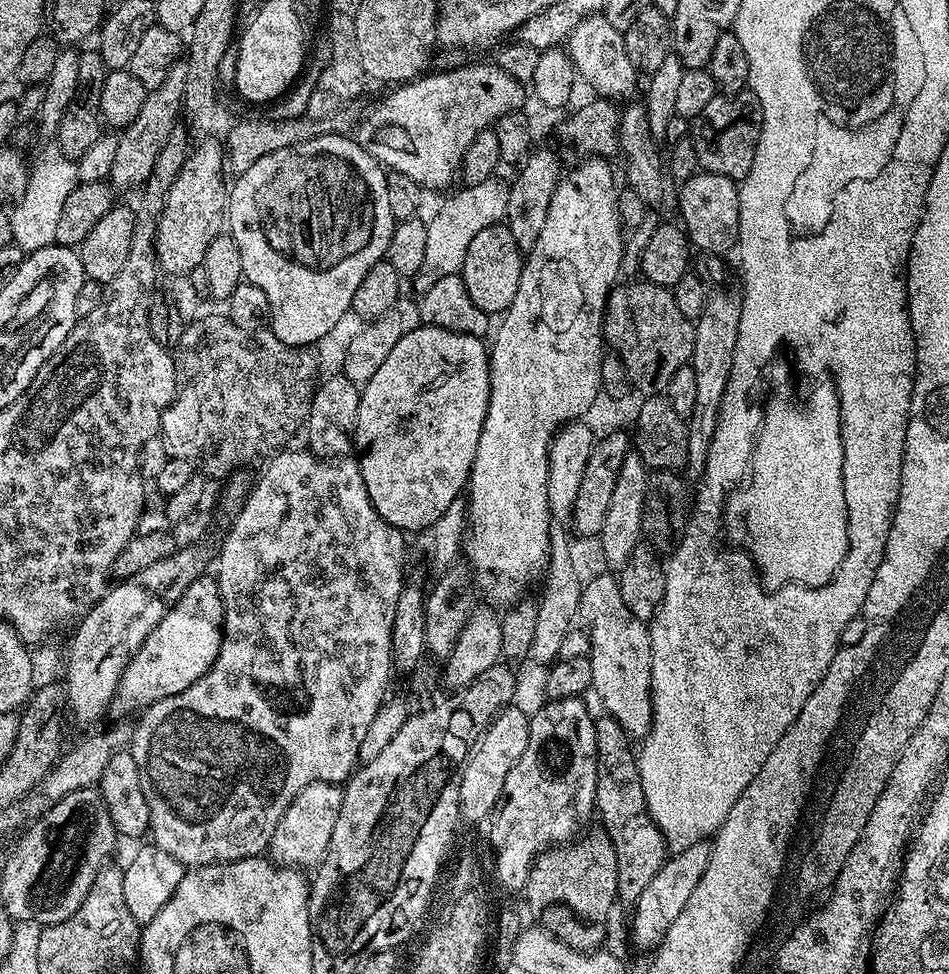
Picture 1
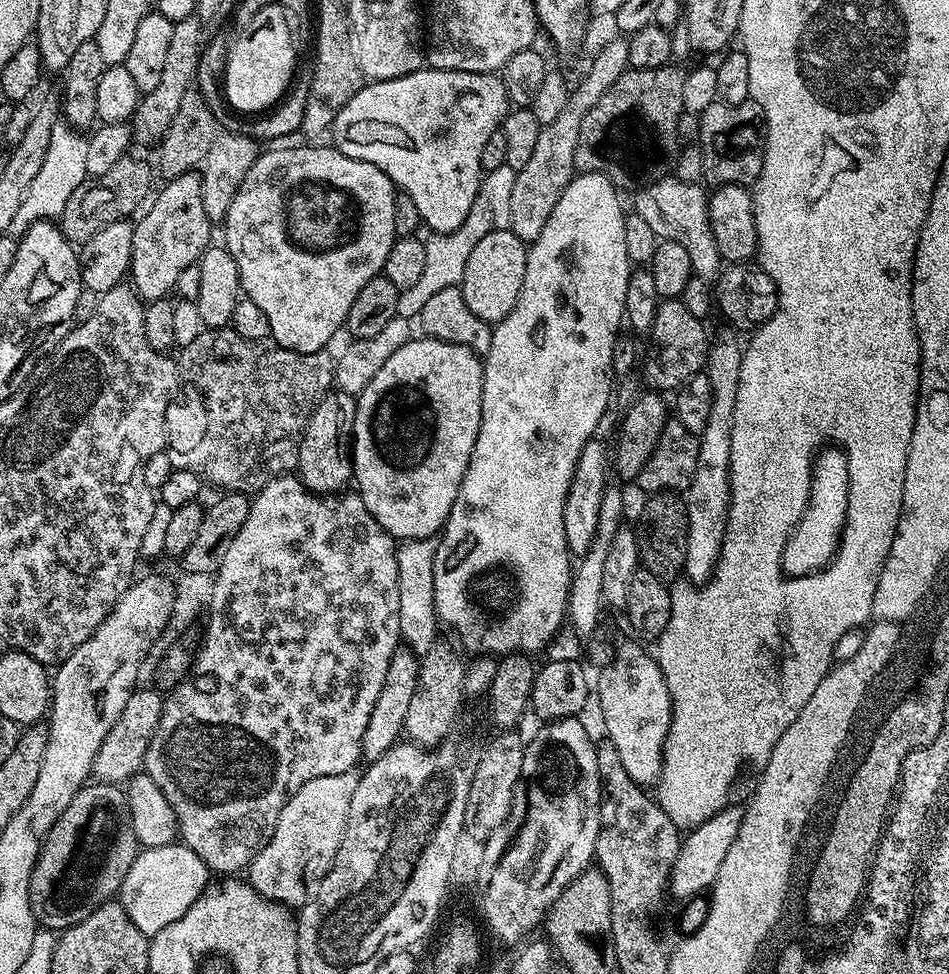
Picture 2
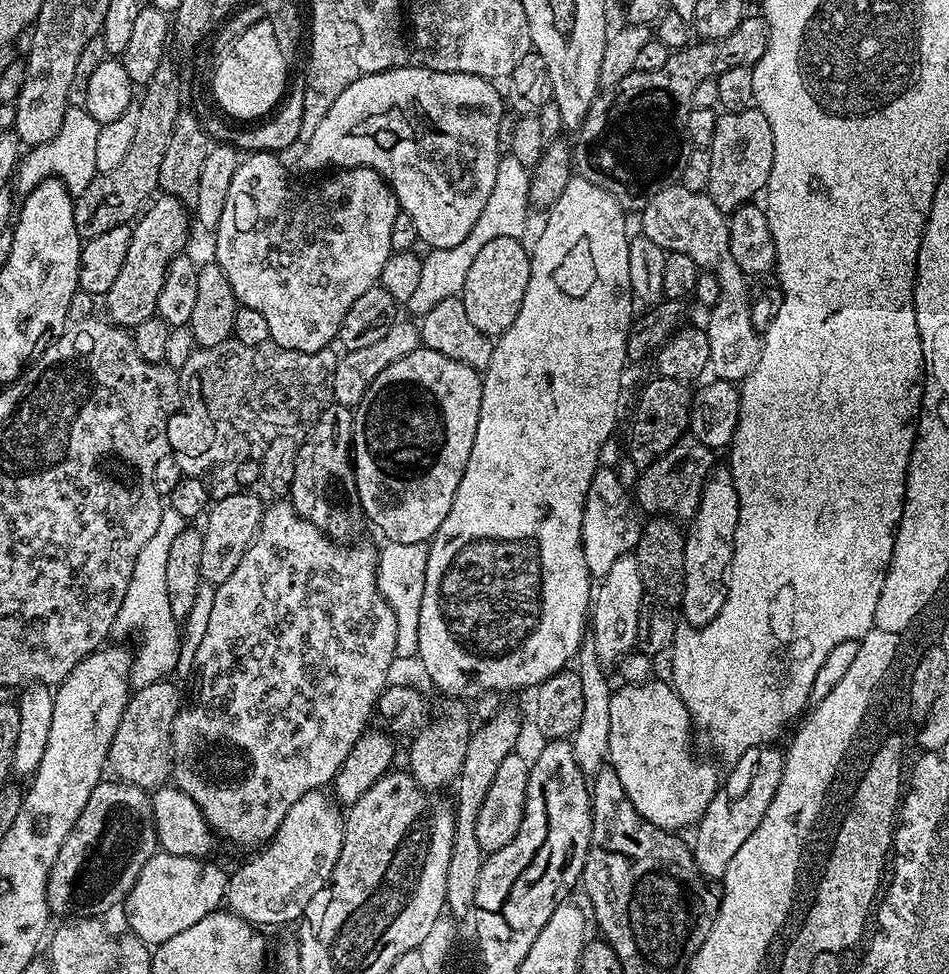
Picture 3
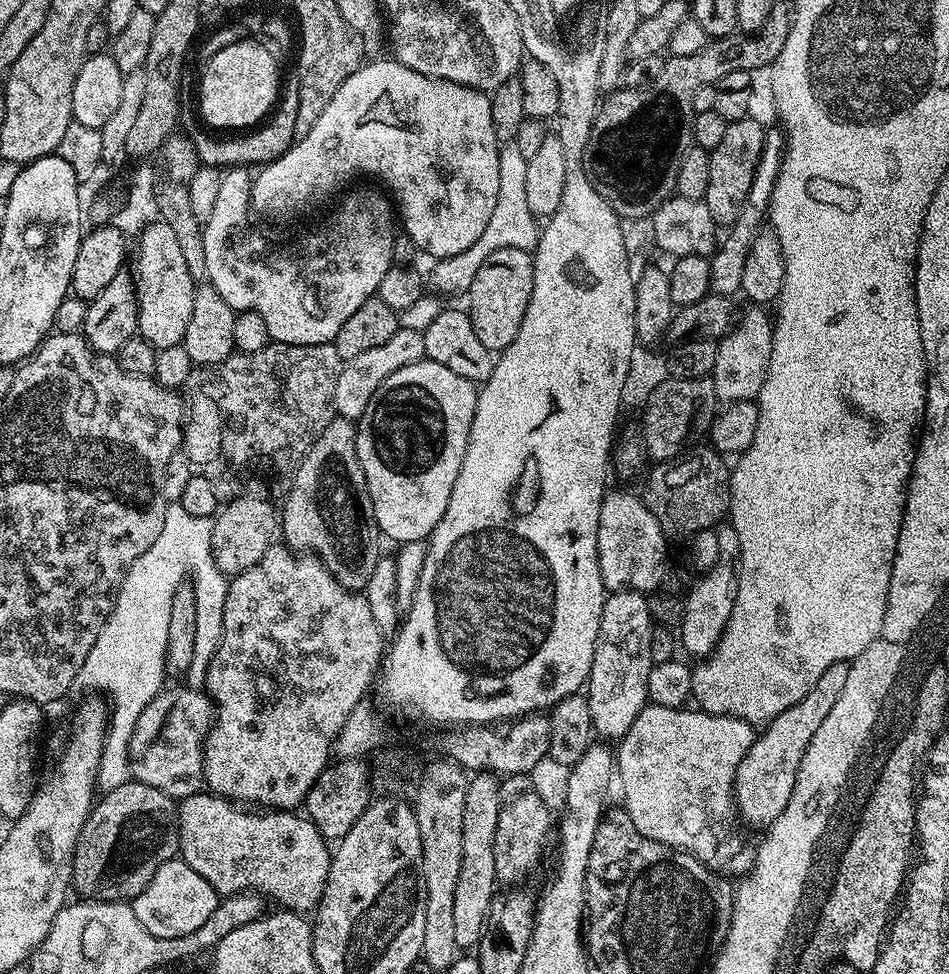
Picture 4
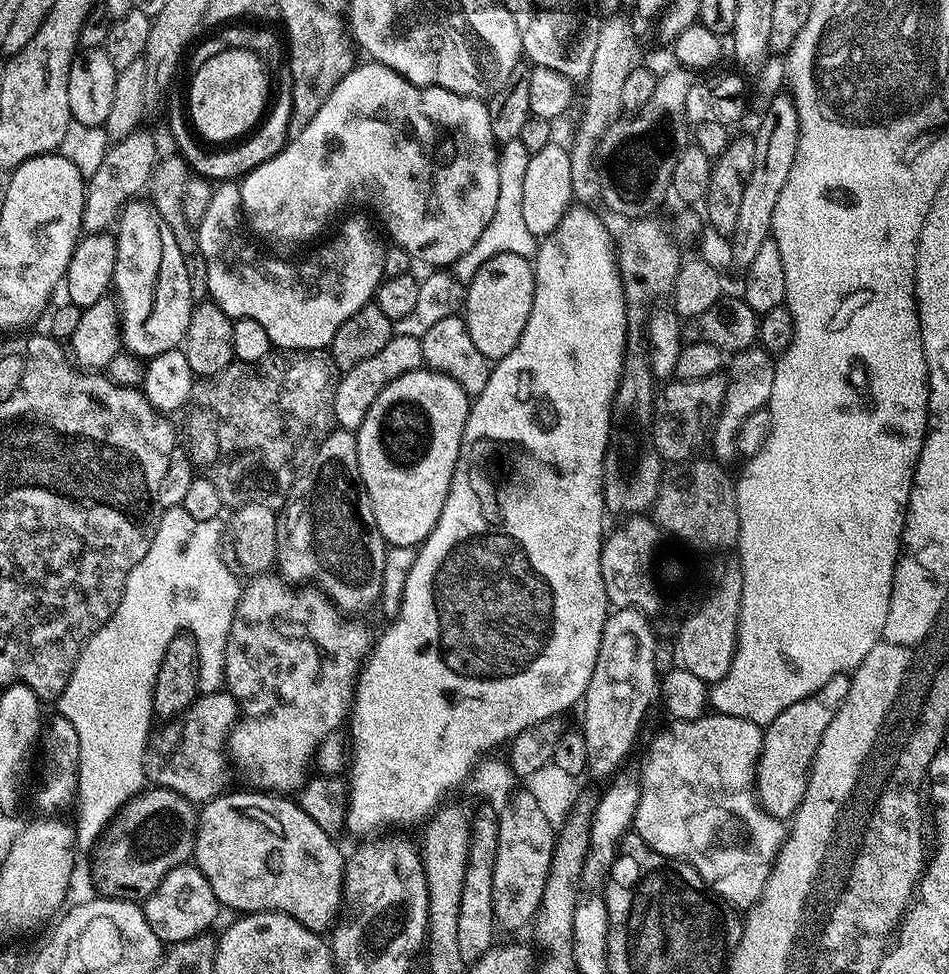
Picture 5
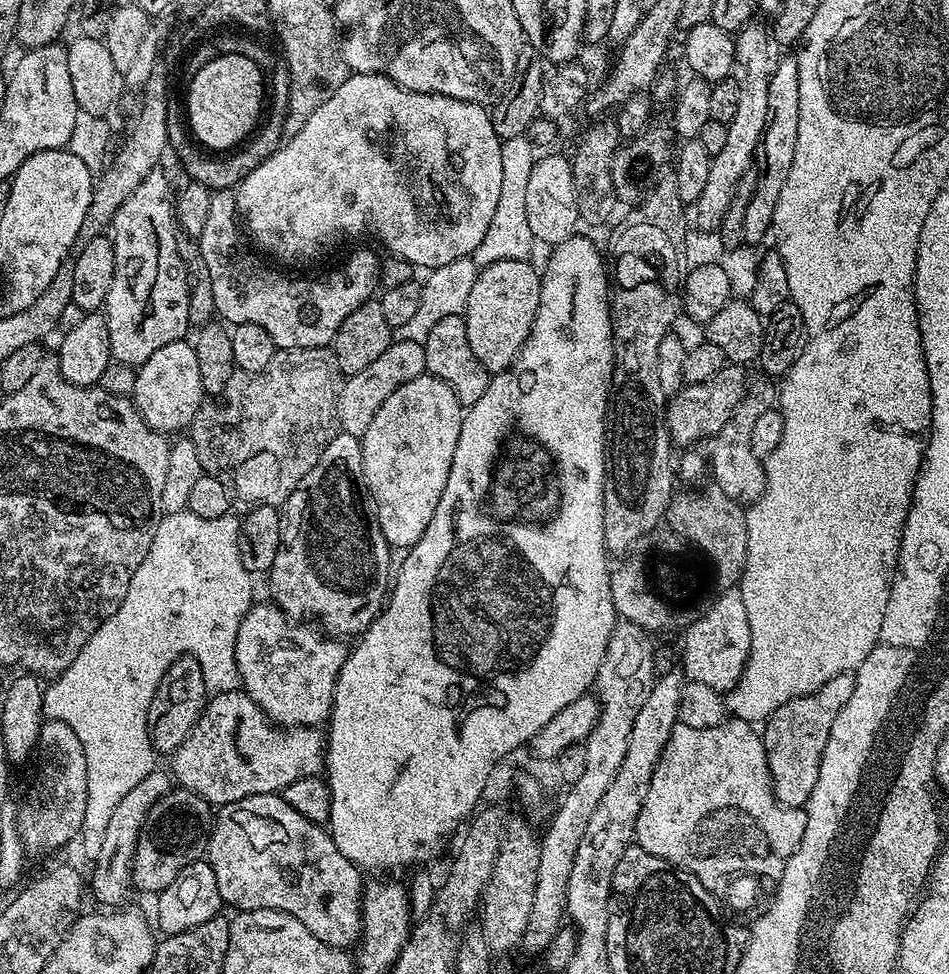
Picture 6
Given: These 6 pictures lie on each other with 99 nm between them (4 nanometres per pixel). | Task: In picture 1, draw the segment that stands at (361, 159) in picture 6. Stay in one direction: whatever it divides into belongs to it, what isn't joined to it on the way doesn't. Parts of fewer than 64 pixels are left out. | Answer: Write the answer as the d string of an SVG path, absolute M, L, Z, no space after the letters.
M465 62L458 68L436 70L433 71L433 73L433 76L424 74L415 80L409 80L399 86L393 87L391 91L389 91L392 93L390 93L381 104L374 105L373 108L369 110L368 117L366 117L365 120L363 117L354 129L354 139L356 143L364 147L366 154L374 157L377 164L393 172L406 174L406 178L414 178L414 182L418 182L421 188L425 190L431 190L431 188L448 188L455 180L458 180L462 172L464 155L470 146L470 142L474 142L474 138L478 138L480 132L485 131L489 126L495 125L496 121L500 120L508 112L523 109L525 107L524 92L526 96L525 85L518 83L510 74L506 74L506 70L502 70L494 62L488 62L488 64L471 64L471 62Z

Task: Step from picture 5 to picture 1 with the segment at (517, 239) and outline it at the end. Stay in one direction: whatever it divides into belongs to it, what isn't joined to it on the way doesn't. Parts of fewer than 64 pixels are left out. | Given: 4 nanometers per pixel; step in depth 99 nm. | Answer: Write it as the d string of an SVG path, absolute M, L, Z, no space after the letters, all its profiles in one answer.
M500 178L464 184L461 189L427 221L426 258L422 261L422 270L414 277L417 293L430 290L441 278L463 273L470 242L474 242L475 236L486 230L486 226L494 226L505 219L509 185L503 184Z

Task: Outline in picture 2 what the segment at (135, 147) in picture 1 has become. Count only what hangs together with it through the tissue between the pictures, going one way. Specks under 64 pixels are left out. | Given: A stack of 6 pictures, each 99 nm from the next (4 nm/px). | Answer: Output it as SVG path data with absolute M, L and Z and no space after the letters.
M199 15L175 21L174 34L162 69L162 79L158 81L158 87L141 95L140 105L136 107L136 112L130 121L132 138L137 145L159 145L170 122L174 122L174 114L178 114L178 106L182 106L182 98L186 98L186 94L193 87L192 79L200 68L200 47L204 44L204 28L206 28L205 21L201 20Z

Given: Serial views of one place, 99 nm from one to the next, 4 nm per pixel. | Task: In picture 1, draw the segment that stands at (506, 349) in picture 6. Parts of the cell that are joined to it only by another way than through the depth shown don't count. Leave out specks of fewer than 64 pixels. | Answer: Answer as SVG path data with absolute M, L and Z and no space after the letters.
M504 222L494 226L486 226L470 242L470 250L466 250L463 278L466 290L470 290L470 298L484 312L503 314L514 302L514 294L518 294L518 282L522 278L525 257L520 252L514 237Z

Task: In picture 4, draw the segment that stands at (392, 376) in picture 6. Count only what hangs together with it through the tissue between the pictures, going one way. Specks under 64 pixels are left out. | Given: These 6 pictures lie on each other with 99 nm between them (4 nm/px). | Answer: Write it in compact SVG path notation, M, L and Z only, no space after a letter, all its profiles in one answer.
M400 327L382 346L374 346L363 354L343 361L338 374L338 382L334 382L334 412L347 420L358 422L362 414L366 414L366 406L370 406L370 398L374 398L374 390L394 374L394 370L402 370L402 366L410 366L414 362L425 359L424 334L418 330Z

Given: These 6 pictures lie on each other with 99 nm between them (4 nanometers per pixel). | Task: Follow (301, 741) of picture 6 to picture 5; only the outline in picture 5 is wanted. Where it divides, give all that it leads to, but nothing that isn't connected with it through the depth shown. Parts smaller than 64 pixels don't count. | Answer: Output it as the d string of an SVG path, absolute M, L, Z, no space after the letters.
M227 690L197 695L196 701L189 706L188 711L182 717L184 725L180 728L180 745L173 750L172 757L164 764L164 769L160 772L160 780L158 780L159 787L174 790L193 802L207 802L221 795L229 787L227 786L228 772L224 769L224 752L226 756L232 729L235 728L241 712L242 709L236 697Z

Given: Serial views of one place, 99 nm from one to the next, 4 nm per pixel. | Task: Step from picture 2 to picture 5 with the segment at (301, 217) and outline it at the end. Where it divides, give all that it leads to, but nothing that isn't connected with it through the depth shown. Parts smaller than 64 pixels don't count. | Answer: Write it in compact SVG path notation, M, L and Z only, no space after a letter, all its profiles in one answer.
M220 182L212 189L210 206L202 222L198 225L196 241L200 244L200 255L206 262L206 278L211 303L218 305L233 320L254 318L270 334L270 342L280 350L304 350L309 347L308 336L320 336L321 345L331 345L332 336L338 334L338 326L350 318L362 306L366 306L376 295L381 280L385 279L382 270L385 241L376 237L371 219L363 220L363 215L352 214L340 228L340 233L317 254L316 260L308 260L295 268L288 260L275 260L273 247L253 248L240 238L236 231L242 226L240 206L240 185L236 182Z

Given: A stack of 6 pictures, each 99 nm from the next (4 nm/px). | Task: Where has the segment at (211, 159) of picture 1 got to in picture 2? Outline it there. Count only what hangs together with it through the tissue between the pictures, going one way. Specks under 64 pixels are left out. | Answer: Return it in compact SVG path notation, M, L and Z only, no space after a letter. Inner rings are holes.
M199 171L187 172L167 181L160 193L147 205L148 213L134 224L134 250L130 283L145 302L165 299L176 287L186 266L197 263L209 247L213 221L206 216L202 204L202 182ZM153 203L153 204L152 204ZM152 204L152 205L151 205Z

